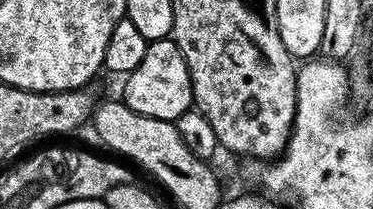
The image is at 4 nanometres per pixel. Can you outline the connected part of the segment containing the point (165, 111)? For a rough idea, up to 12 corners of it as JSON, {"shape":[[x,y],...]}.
{"shape":[[171,39],[149,42],[124,81],[139,115],[176,122],[193,105],[191,75]]}

